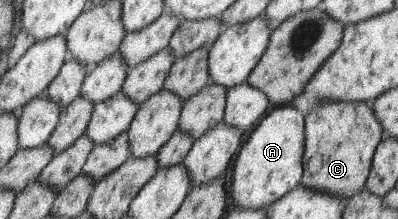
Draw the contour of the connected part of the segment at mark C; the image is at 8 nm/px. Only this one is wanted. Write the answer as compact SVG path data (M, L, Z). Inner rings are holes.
M322 102L316 106L316 111L306 115L305 131L307 145L303 157L302 185L330 195L348 198L365 187L368 171L371 170L371 159L382 139L382 128L380 128L380 123L376 120L370 104L366 102Z

